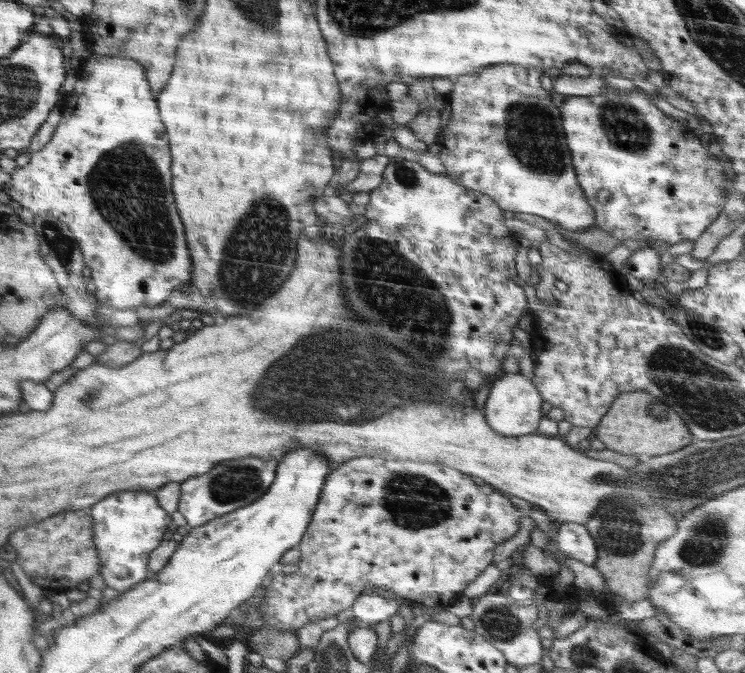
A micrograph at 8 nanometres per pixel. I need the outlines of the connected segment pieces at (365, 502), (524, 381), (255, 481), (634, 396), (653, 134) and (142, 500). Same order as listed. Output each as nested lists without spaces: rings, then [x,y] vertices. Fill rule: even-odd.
[[[362,456],[344,462],[326,478],[322,493],[318,500],[318,505],[314,510],[311,522],[297,544],[300,549],[300,560],[298,561],[298,571],[292,574],[268,573],[263,583],[259,587],[256,595],[262,594],[260,600],[260,614],[264,622],[268,621],[269,626],[284,628],[284,630],[295,630],[306,626],[308,622],[316,622],[323,618],[334,616],[339,612],[347,612],[358,596],[363,593],[380,591],[393,596],[400,596],[407,599],[412,605],[445,607],[455,598],[462,596],[464,590],[485,570],[491,569],[494,556],[494,549],[504,540],[512,538],[520,530],[520,518],[528,516],[529,510],[516,508],[509,498],[504,497],[500,491],[492,486],[478,486],[472,477],[456,471],[447,465],[428,463],[412,460],[385,460],[379,457]]]
[[[506,373],[491,385],[488,398],[485,402],[484,416],[498,434],[504,436],[524,436],[537,432],[538,424],[543,419],[542,397],[534,386],[533,380],[522,374]]]
[[[248,456],[242,460],[222,460],[209,472],[192,476],[181,483],[181,494],[177,510],[186,519],[186,525],[196,528],[253,504],[272,485],[277,470],[276,460]]]
[[[641,390],[624,392],[617,396],[594,428],[593,437],[598,438],[606,445],[606,449],[613,452],[644,458],[677,452],[694,441],[682,417],[657,397]]]
[[[606,90],[606,94],[598,96],[568,97],[560,107],[577,181],[588,204],[594,208],[595,226],[610,233],[620,242],[664,241],[668,246],[686,239],[696,242],[700,233],[704,232],[722,212],[724,188],[729,186],[724,176],[724,168],[720,166],[716,156],[712,156],[702,146],[702,142],[696,136],[686,132],[684,122],[676,122],[675,118],[660,112],[644,92],[621,92],[622,94],[616,94],[612,90]],[[600,190],[608,190],[611,193],[610,198],[604,203],[598,200]]]
[[[120,491],[108,494],[107,497],[89,508],[91,516],[94,518],[94,547],[100,557],[100,572],[98,572],[109,588],[118,591],[126,591],[140,585],[147,578],[148,557],[162,541],[169,536],[168,525],[171,523],[171,516],[163,510],[156,499],[153,491]]]

